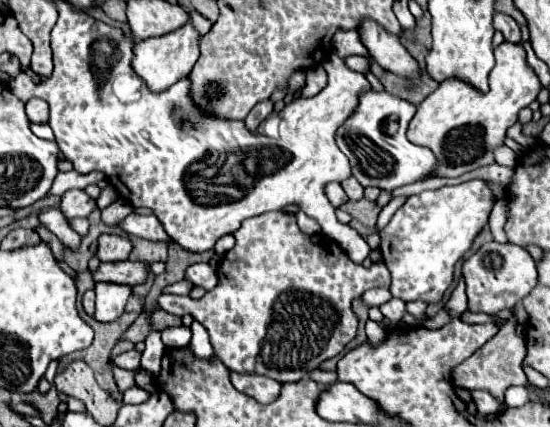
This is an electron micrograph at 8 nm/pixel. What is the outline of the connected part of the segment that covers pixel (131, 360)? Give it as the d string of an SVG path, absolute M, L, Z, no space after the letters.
M131 349L127 353L121 353L121 355L113 357L115 365L119 365L123 369L131 369L131 371L139 369L139 361L141 361L141 351L137 351L137 349Z

